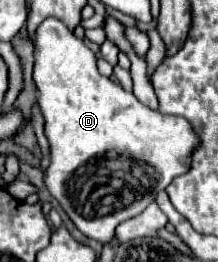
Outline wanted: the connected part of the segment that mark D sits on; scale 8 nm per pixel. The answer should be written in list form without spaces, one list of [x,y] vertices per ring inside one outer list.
[[[56,18],[44,20],[34,34],[34,82],[38,86],[38,106],[46,118],[46,136],[50,140],[46,186],[76,228],[88,238],[106,244],[120,222],[138,216],[154,202],[160,190],[190,168],[192,154],[196,146],[200,146],[200,138],[190,122],[180,116],[166,116],[158,110],[150,110],[118,82],[102,76],[96,68],[94,52]]]

